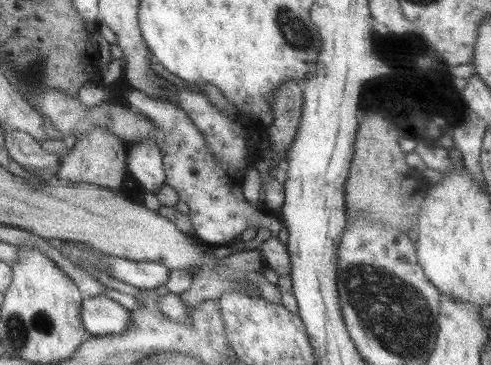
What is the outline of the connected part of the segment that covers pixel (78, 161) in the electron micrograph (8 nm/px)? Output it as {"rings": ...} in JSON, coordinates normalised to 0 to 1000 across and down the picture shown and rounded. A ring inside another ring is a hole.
{"rings":[[[189,345],[177,356],[165,378],[124,438],[124,458],[114,477],[122,499],[189,501],[202,512],[218,515],[230,529],[248,523],[255,474],[259,474],[259,403],[251,384],[230,373],[222,351],[214,345]]]}

